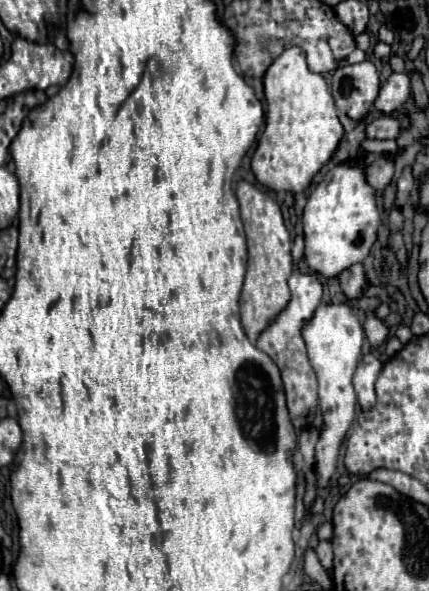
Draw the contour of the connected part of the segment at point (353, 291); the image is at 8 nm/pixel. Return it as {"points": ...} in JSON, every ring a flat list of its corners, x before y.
{"points":[[355,263,351,265,349,269,345,269,341,275,339,275,339,283,341,283,341,289,345,293,347,299,357,299,361,295,361,289,365,285,365,273,363,273,363,265,361,263]]}

